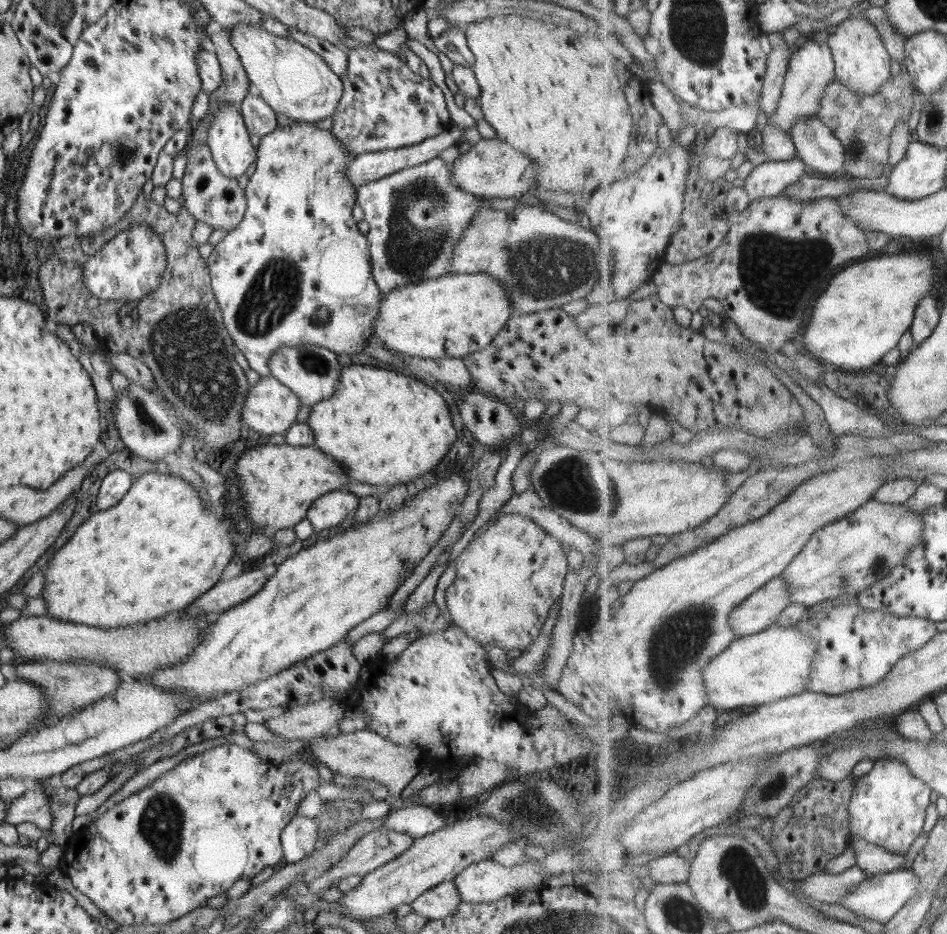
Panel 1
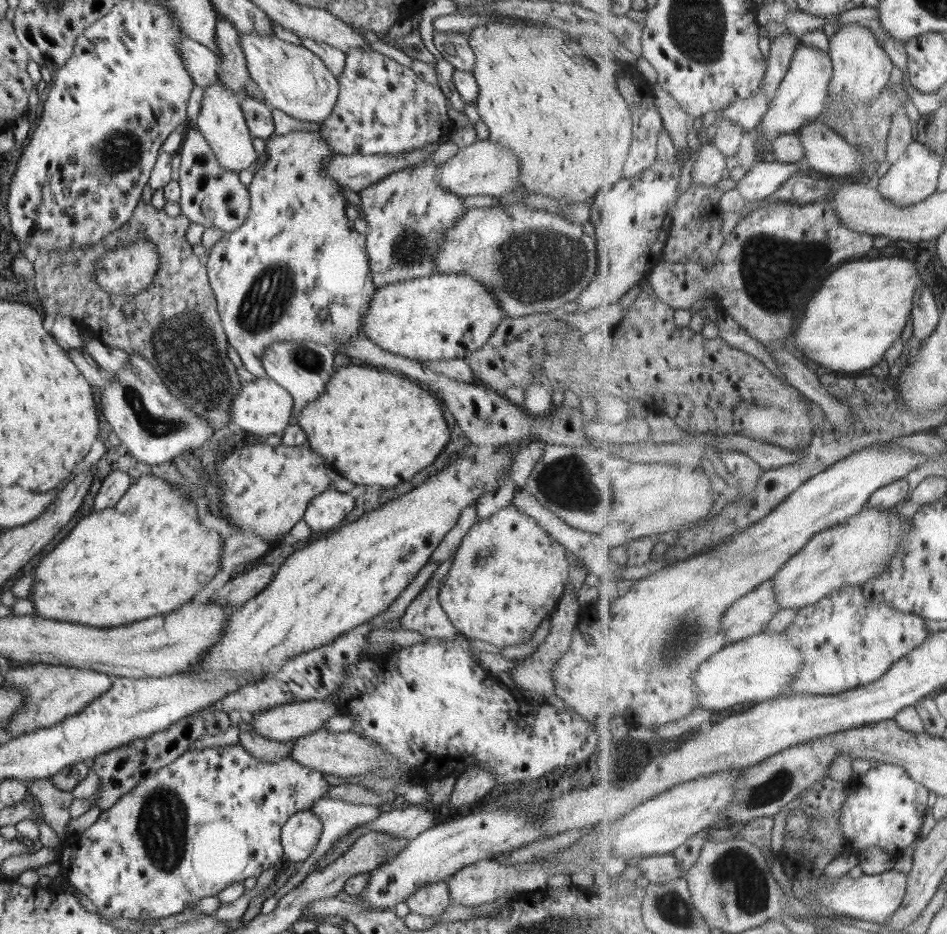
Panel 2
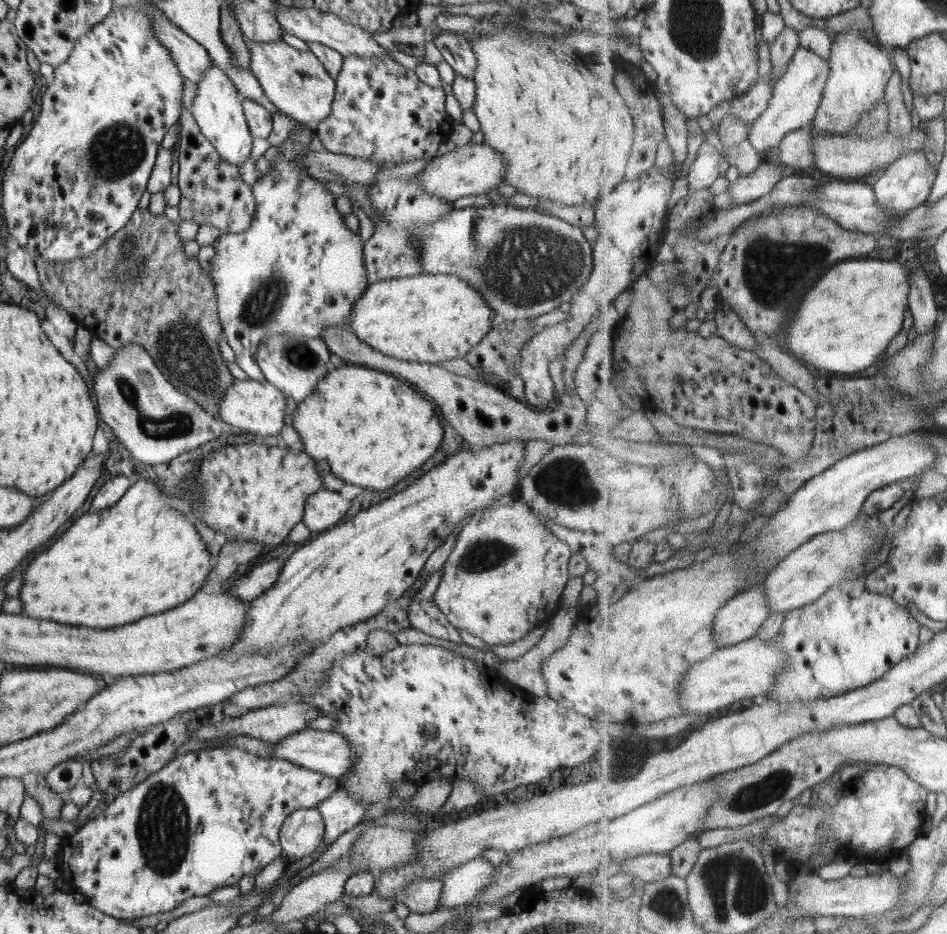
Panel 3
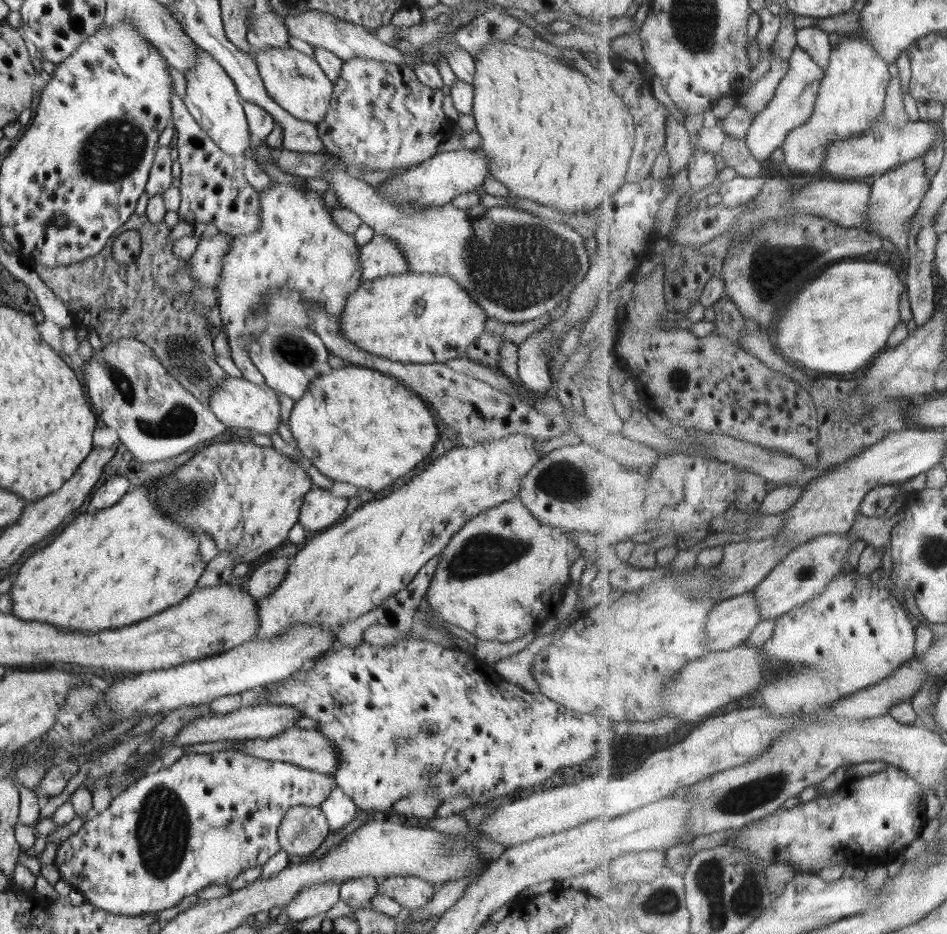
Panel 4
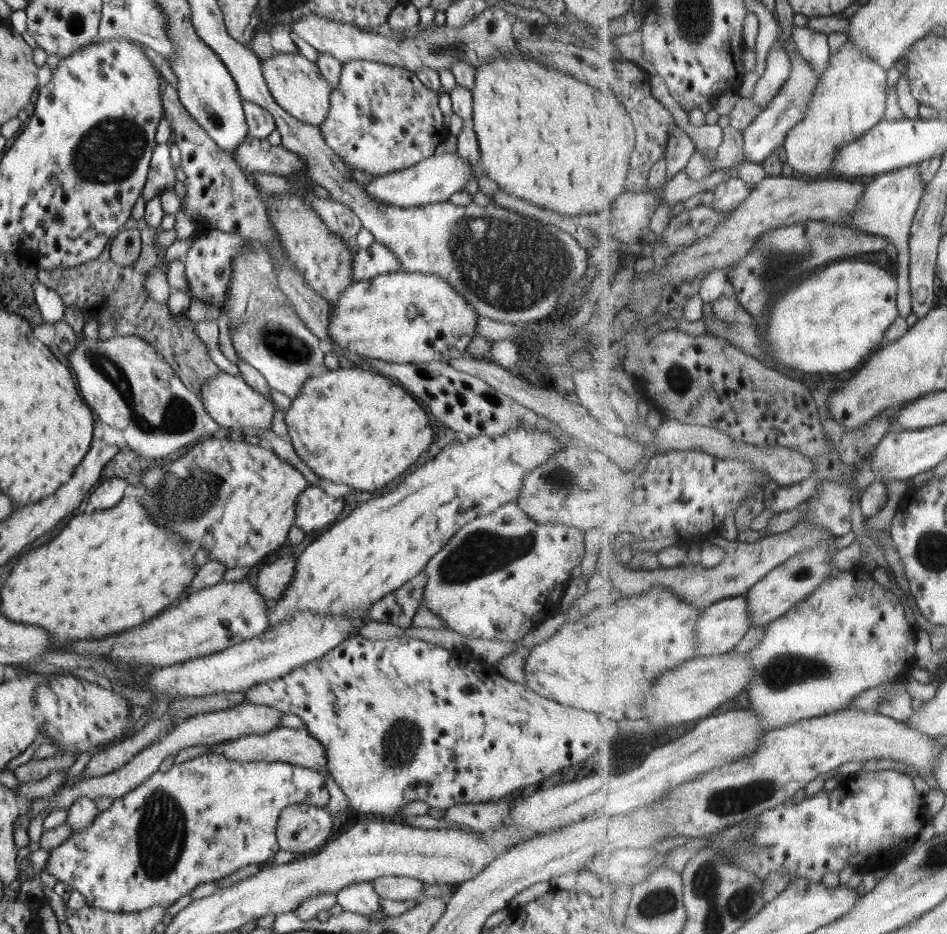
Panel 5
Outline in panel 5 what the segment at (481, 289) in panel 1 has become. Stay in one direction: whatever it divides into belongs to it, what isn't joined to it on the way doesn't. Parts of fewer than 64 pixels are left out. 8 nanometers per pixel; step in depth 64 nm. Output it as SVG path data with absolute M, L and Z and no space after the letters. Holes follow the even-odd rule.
M398 270L353 281L332 306L328 336L334 346L363 358L401 364L445 362L465 357L479 314L448 281Z

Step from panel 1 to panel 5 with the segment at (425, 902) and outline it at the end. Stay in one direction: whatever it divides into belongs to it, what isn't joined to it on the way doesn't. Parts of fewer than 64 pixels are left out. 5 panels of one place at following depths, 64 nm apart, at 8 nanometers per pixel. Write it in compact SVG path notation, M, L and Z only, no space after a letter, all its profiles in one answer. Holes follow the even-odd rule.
M384 876L376 878L372 886L382 899L406 902L421 896L425 885L420 880L402 876Z

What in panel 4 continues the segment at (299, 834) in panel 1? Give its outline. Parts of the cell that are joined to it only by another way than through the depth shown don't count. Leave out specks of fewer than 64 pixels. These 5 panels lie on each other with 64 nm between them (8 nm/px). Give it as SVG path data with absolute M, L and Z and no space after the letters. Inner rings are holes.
M291 807L278 826L281 850L294 860L314 853L330 834L328 819L319 807Z

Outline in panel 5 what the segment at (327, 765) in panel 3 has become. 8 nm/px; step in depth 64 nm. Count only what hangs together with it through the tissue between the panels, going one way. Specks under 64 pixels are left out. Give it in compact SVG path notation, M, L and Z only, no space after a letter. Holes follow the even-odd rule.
M278 726L270 732L264 734L247 734L240 738L234 738L214 744L216 747L211 753L227 756L235 761L268 761L268 762L288 762L296 766L304 766L313 771L325 770L327 768L327 754L322 743L304 728L289 728Z

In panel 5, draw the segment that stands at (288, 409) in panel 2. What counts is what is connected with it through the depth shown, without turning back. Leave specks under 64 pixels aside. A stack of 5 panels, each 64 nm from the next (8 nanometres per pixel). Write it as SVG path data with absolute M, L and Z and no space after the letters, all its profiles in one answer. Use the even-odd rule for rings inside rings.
M218 373L205 380L200 390L200 400L206 412L220 425L226 428L250 426L261 432L271 428L277 406L273 400L258 394L242 377L228 373Z

